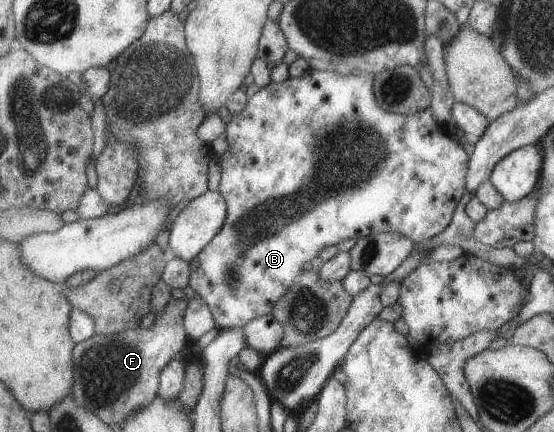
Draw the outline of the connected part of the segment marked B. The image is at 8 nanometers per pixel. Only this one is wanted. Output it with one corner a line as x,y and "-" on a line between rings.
309,69
296,78
288,76
279,83
268,82
256,94
247,97
242,112
231,115
230,122
226,124
222,134
227,140
228,148
218,159
220,182
217,191
225,200
224,224
212,237
212,240
192,260
187,262
189,264
189,286
204,300
218,330
241,328
253,318
272,315
274,304
296,282
297,276
303,273
303,264
316,258
320,250
326,246
338,244
347,238
358,240
363,236
394,231
396,234
406,236
414,244
418,244
424,240
430,240
432,236
442,232
450,224
456,204
460,200
460,196
466,192
464,178
466,178
466,164
468,164
469,157
461,144
436,124
436,120
430,112
430,106
414,115
398,115
382,110
374,102
374,96
372,96
374,94
373,80
372,73
342,76
335,72

